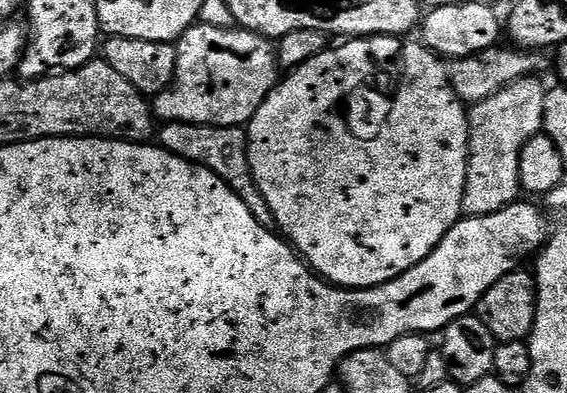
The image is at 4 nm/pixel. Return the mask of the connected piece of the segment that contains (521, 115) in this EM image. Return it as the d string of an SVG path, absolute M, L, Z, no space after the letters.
M540 77L521 78L515 84L495 92L487 100L476 103L469 115L469 167L463 192L462 211L478 218L499 212L518 201L522 193L519 184L519 152L531 136L542 133L545 125L545 95L547 86Z

